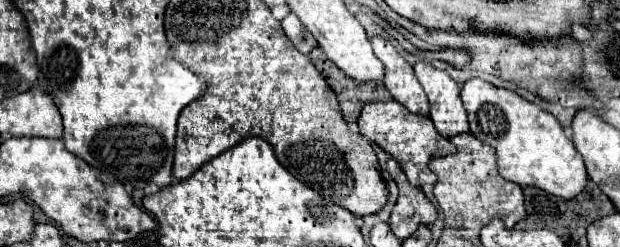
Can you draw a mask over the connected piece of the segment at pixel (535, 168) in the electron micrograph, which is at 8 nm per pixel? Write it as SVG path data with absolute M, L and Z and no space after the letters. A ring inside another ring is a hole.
M474 77L474 79L470 79L462 85L462 103L464 103L464 109L468 111L470 133L476 139L480 139L484 145L490 145L490 147L496 149L498 169L500 169L500 175L506 181L518 183L520 187L524 187L524 185L540 187L546 193L562 197L562 199L574 199L586 187L588 175L586 175L582 155L576 151L572 139L568 139L564 135L564 129L562 129L562 125L558 123L558 119L554 115L540 109L536 103L526 101L516 91L496 87L496 85L488 83L484 79L478 79L478 77Z

